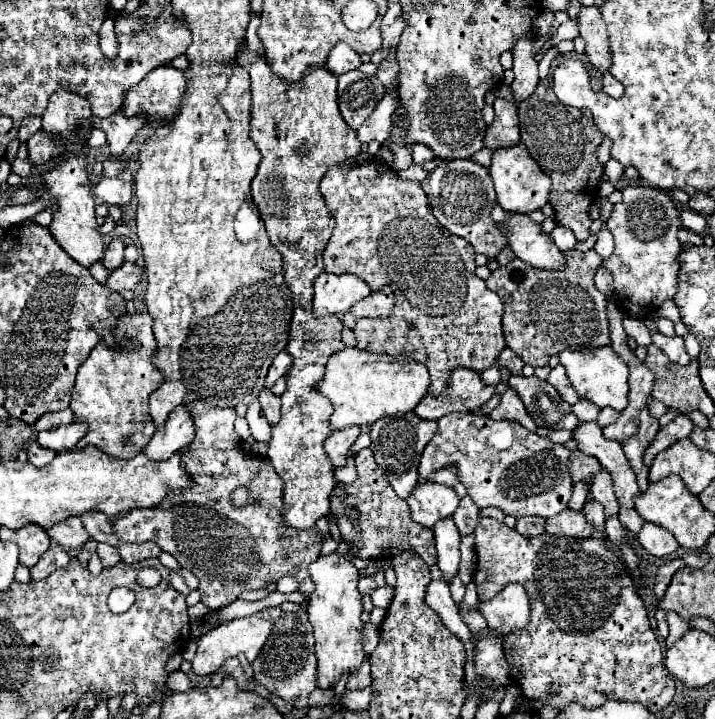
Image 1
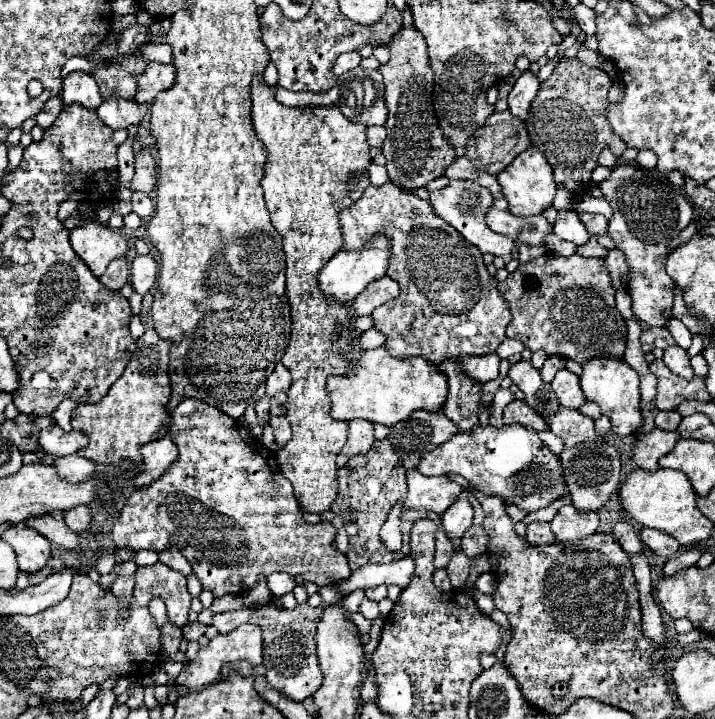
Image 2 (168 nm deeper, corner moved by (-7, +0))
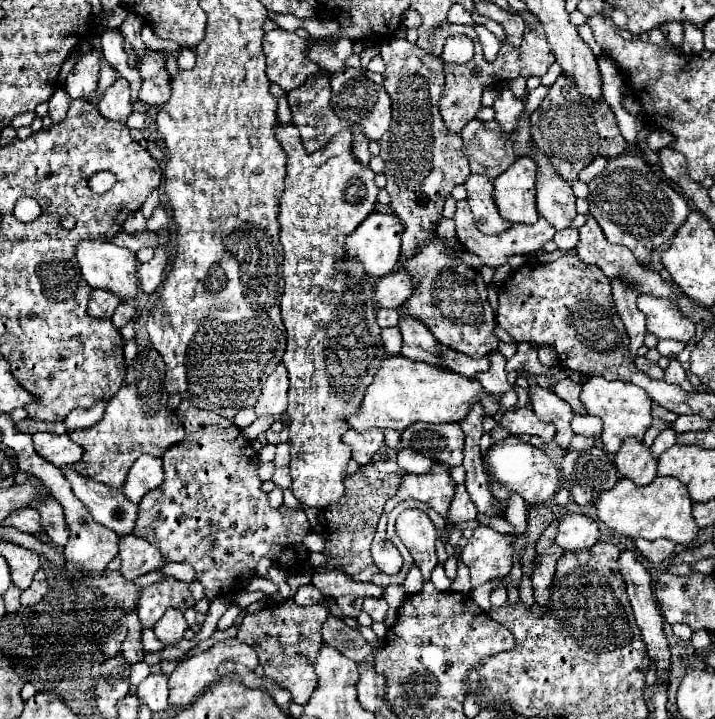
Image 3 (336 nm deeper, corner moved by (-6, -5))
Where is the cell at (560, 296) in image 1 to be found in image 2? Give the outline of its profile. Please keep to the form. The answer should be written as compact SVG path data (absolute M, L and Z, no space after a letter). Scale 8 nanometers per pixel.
M544 254L536 260L520 264L518 270L514 270L504 282L498 282L498 290L510 302L512 312L512 322L506 328L506 336L520 340L528 350L544 350L548 356L570 358L580 364L594 356L624 356L626 322L614 306L614 288L602 258L584 258L580 254L564 258L556 254Z

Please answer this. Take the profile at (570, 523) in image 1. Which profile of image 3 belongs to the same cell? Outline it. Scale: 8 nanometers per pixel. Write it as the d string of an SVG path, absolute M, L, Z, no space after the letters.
M565 515L559 523L557 545L565 551L585 551L599 541L597 523L585 515Z

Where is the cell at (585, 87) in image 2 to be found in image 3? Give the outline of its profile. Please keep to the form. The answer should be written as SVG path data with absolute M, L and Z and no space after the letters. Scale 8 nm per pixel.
M565 75L549 87L549 95L531 115L531 135L537 147L549 155L557 173L569 183L575 181L579 171L595 157L617 157L624 154L628 147L609 105L605 101L591 101L589 97L583 97L573 79L567 79Z

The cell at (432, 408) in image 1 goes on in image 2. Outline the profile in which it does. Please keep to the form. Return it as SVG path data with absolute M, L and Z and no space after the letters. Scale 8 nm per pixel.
M486 354L486 356L464 356L458 359L462 362L462 371L474 382L490 382L498 378L498 364L500 358L496 354Z

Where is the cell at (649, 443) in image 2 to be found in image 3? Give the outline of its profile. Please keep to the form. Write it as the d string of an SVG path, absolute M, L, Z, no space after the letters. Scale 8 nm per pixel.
M627 437L615 453L615 467L621 477L631 479L639 487L649 485L657 477L657 459L641 441Z

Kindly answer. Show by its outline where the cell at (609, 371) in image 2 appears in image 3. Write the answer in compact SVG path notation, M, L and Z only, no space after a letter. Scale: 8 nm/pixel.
M589 377L587 383L583 383L581 391L581 403L585 405L587 413L597 415L603 419L603 435L601 443L607 453L615 453L623 439L635 437L643 441L645 431L651 427L651 399L635 385L623 383L623 381L607 381L603 377Z

